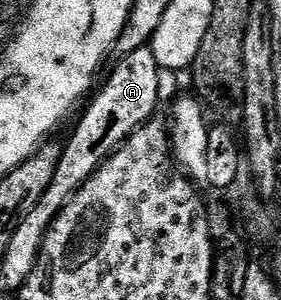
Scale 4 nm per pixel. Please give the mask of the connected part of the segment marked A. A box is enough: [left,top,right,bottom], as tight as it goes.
[54,46,163,183]

